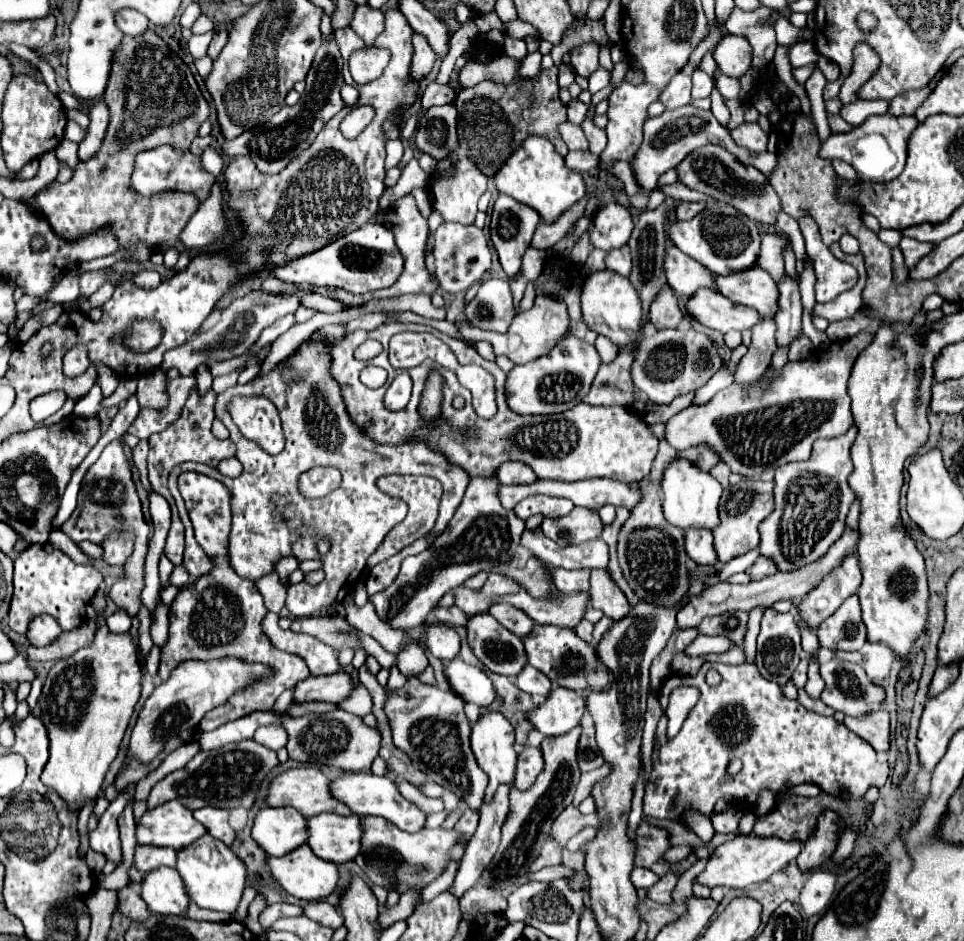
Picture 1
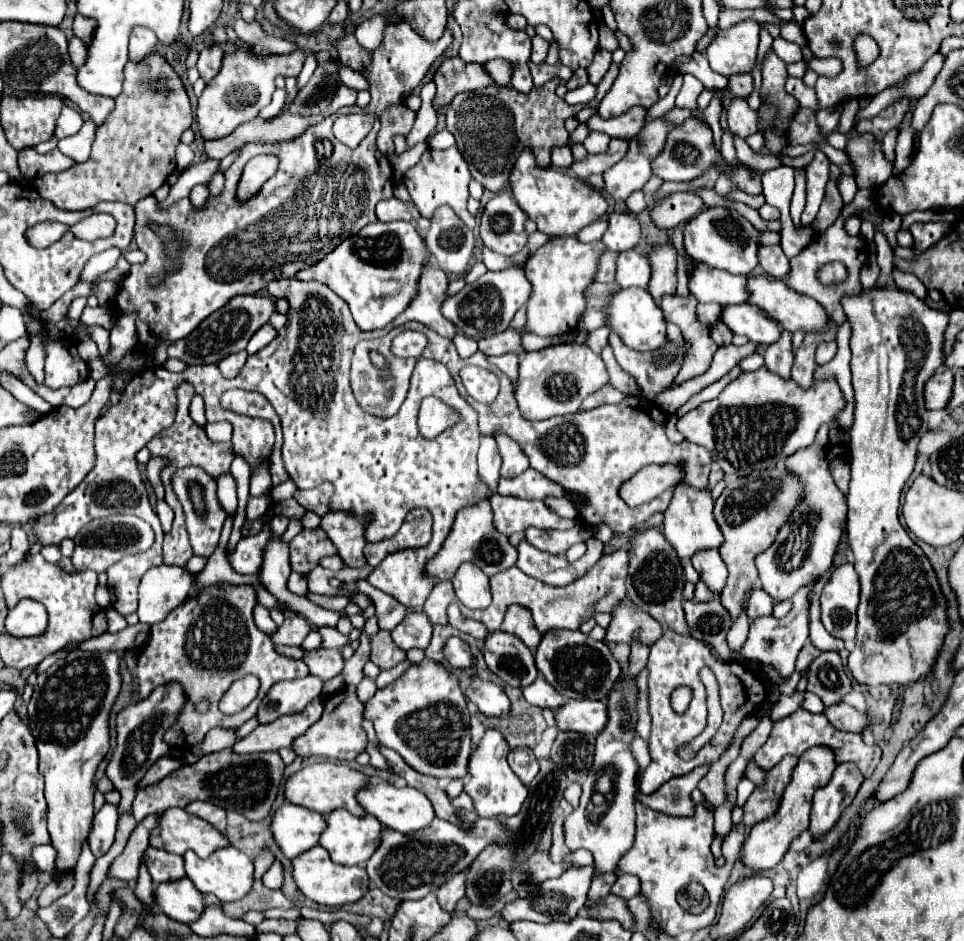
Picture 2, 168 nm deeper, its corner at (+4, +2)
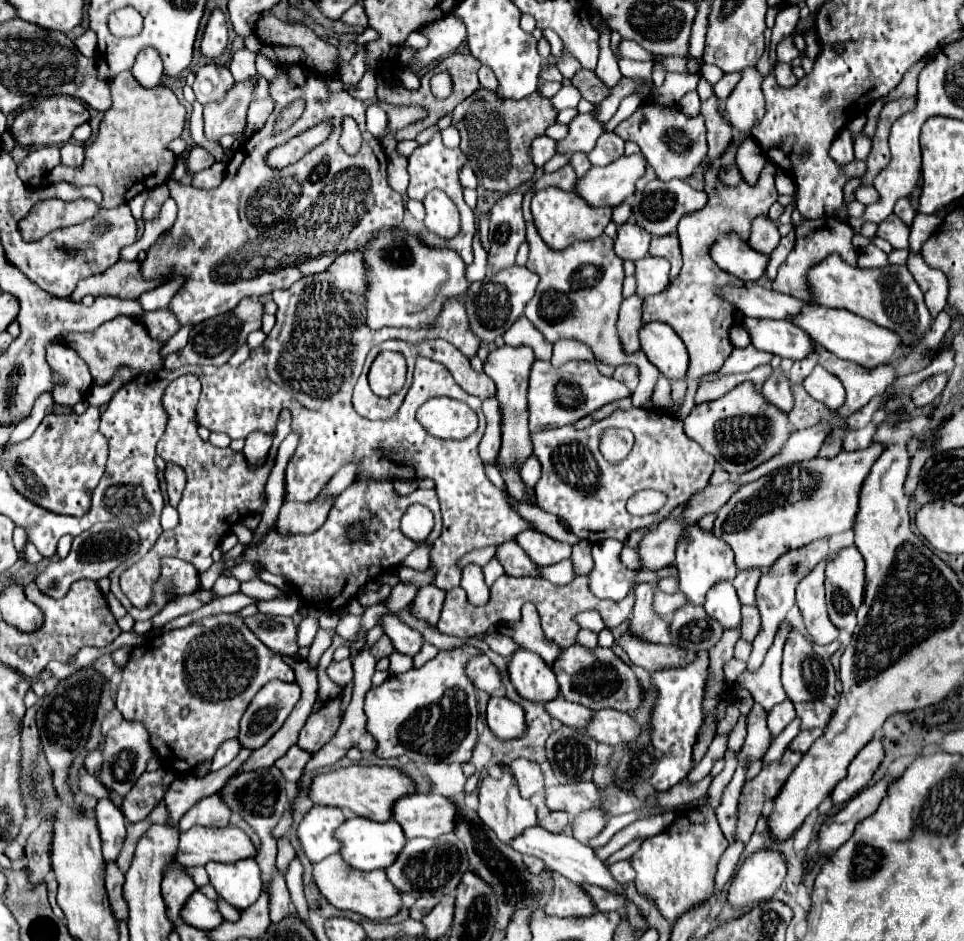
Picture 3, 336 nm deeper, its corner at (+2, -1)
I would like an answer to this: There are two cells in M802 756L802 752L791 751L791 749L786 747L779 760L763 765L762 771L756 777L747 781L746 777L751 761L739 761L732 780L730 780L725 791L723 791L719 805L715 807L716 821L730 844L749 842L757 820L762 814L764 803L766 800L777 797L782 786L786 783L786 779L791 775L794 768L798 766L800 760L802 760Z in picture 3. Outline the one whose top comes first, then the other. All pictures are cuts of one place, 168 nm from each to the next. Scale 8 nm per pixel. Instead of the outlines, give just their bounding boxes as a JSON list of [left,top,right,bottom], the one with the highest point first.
[[733,748,803,842],[715,761,751,844]]

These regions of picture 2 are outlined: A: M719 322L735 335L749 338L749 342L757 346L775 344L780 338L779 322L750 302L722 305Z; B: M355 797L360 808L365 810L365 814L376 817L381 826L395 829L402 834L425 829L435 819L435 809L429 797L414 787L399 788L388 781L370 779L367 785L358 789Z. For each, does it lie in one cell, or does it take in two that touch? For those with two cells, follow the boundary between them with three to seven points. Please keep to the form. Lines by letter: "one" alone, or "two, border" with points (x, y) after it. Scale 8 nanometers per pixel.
A: one
B: one

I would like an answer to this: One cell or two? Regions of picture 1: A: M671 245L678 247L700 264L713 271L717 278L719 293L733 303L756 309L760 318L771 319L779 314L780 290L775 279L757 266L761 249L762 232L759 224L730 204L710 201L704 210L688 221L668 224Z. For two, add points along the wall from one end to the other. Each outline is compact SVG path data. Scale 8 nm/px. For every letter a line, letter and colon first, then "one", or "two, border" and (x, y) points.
A: two, border (756, 265), (737, 272), (718, 277)

